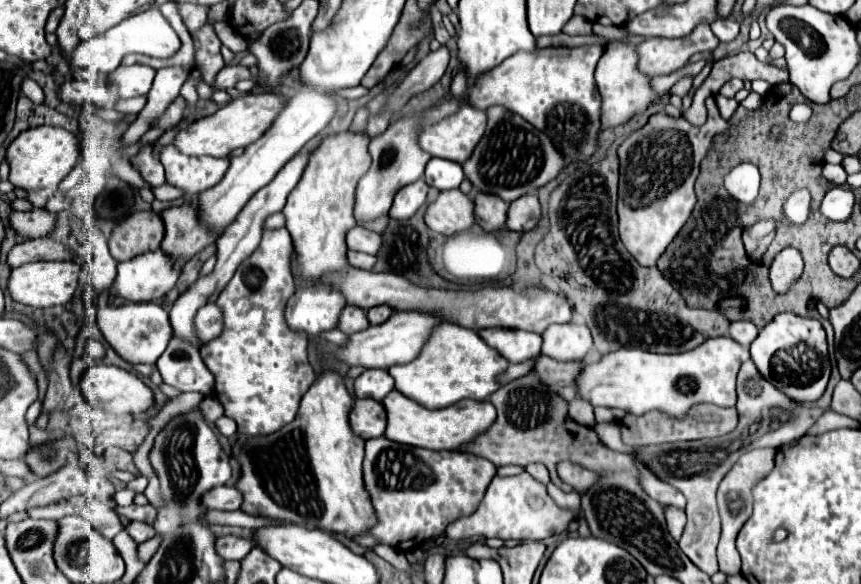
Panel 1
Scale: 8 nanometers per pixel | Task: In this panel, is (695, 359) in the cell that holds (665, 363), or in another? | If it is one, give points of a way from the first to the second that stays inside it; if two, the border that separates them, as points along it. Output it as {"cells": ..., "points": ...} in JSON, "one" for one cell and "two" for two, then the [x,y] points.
{"cells":"one","points":[[679,364]]}

